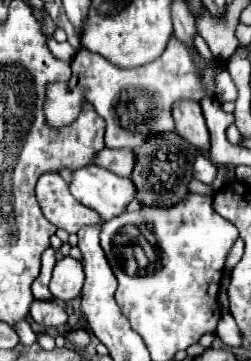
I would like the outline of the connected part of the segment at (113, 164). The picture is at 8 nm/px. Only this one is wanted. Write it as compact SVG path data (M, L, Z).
M104 149L94 157L94 163L120 175L120 177L130 177L134 163L136 163L136 153L132 149Z

